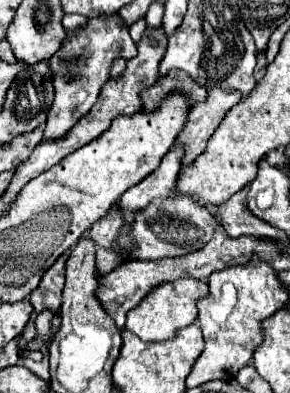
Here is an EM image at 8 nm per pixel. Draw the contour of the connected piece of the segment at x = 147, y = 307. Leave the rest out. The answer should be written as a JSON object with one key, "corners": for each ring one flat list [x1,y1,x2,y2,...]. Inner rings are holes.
{"corners":[[186,277,186,279,178,279,174,283,162,283,162,285,154,287,154,291,150,291,132,311,128,311,126,329,144,341,172,339,178,329,194,323,194,319,198,315,196,301,206,295,208,295,208,283,200,281,200,279]]}

